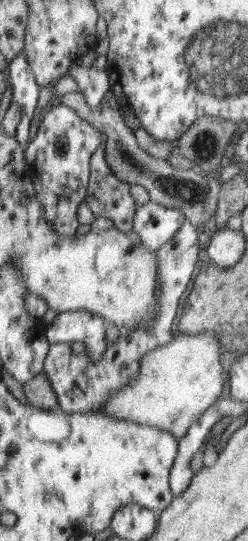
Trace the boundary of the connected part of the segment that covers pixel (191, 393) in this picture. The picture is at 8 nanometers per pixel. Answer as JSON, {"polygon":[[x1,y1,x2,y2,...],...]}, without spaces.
{"polygon":[[205,331,200,335,180,334,170,343,145,353,139,361,138,375,130,383,126,383,124,389,120,389,116,395,112,395,104,403,102,409,88,413,106,414,106,416,112,416,112,418,118,420,152,426,158,428,158,430,170,432,172,436,176,436,176,440,180,441,182,436,186,436,186,433,188,433,188,428,203,416,210,405,218,401,224,391,227,378,223,374,222,350,223,347,221,347,219,339,211,331]]}

